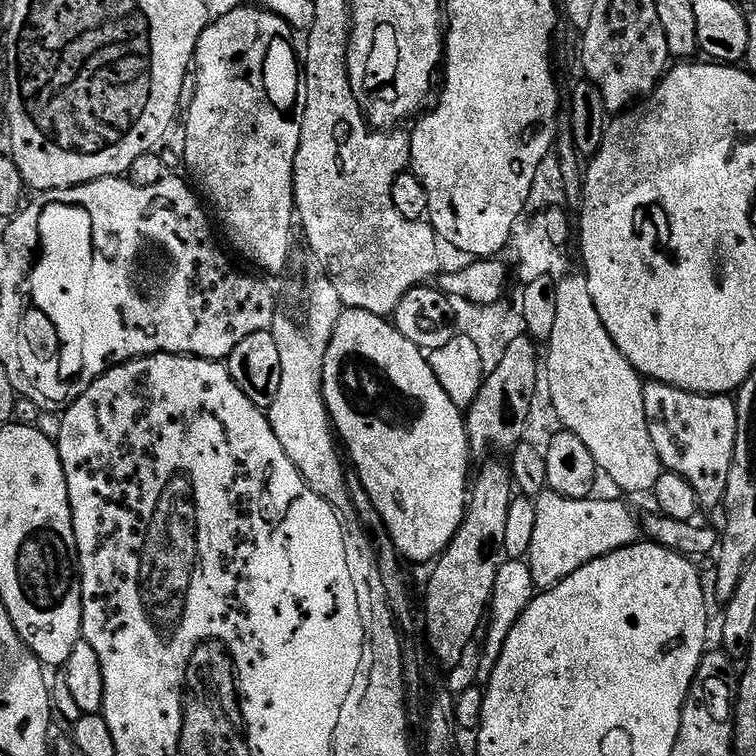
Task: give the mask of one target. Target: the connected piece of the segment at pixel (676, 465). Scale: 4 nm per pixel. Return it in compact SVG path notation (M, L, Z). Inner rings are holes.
M648 382L644 384L644 409L650 438L661 465L674 474L682 474L696 491L696 502L701 509L719 509L724 502L726 482L730 478L732 455L736 445L736 405L728 396L703 396L672 388L669 384Z

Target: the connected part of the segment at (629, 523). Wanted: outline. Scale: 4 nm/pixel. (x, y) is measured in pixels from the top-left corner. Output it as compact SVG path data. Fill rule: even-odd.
M551 490L535 497L534 536L526 561L537 589L553 588L557 582L574 574L574 570L586 566L586 562L637 543L638 520L636 524L631 510L620 500L596 499L575 500Z

